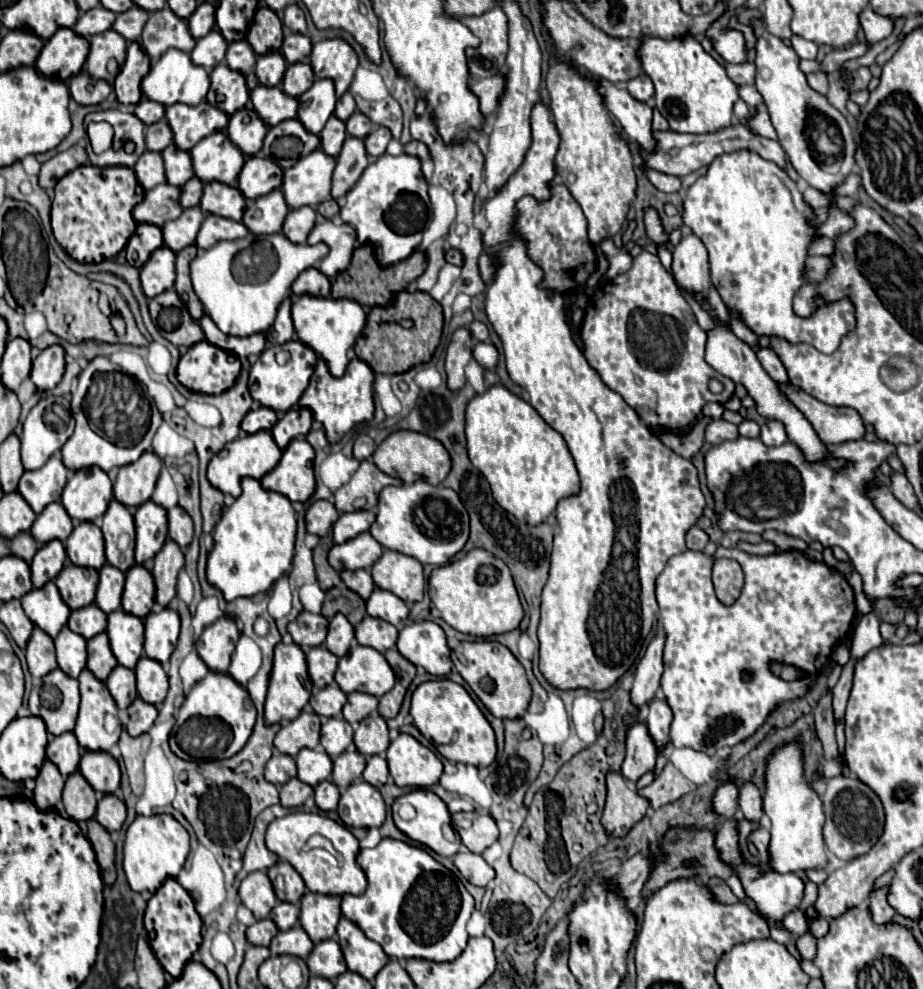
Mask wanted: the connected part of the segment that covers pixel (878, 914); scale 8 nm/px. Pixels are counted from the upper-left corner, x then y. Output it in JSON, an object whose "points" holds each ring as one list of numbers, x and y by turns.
{"points":[[889,886,871,890,869,908,871,908,873,920,875,920,877,924,885,924,885,922,889,922,889,920,895,916,895,910,893,910,893,908,889,906,889,902,887,902,887,894,889,894]]}

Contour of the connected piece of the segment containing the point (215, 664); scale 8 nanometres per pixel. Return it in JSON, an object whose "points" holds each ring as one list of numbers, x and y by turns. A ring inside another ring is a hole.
{"points":[[221,616,203,630,197,640,197,652,209,668,217,672,227,672,237,640,239,628,235,620,229,616]]}

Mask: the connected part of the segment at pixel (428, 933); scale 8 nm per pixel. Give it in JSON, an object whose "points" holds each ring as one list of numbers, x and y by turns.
{"points":[[383,838,375,848,361,850,357,856,357,864,363,868,369,886,361,896,351,896,351,894,343,896,341,912,347,920,357,924,367,938,381,944,387,956,451,962,463,952,469,940,465,926,475,904,473,896,453,876,451,870,441,866,437,860,433,860,423,848,393,838]]}

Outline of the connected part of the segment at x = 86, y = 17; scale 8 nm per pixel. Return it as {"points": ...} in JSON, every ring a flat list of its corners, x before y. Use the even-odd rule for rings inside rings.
{"points":[[95,6,95,8,91,8,91,10,87,10,87,12,83,12,79,16,79,20,77,20,73,30,77,34,89,38,93,34,101,34,101,32,109,30,113,26,113,22,115,22,115,16,117,16,115,12,109,12,103,6]]}

